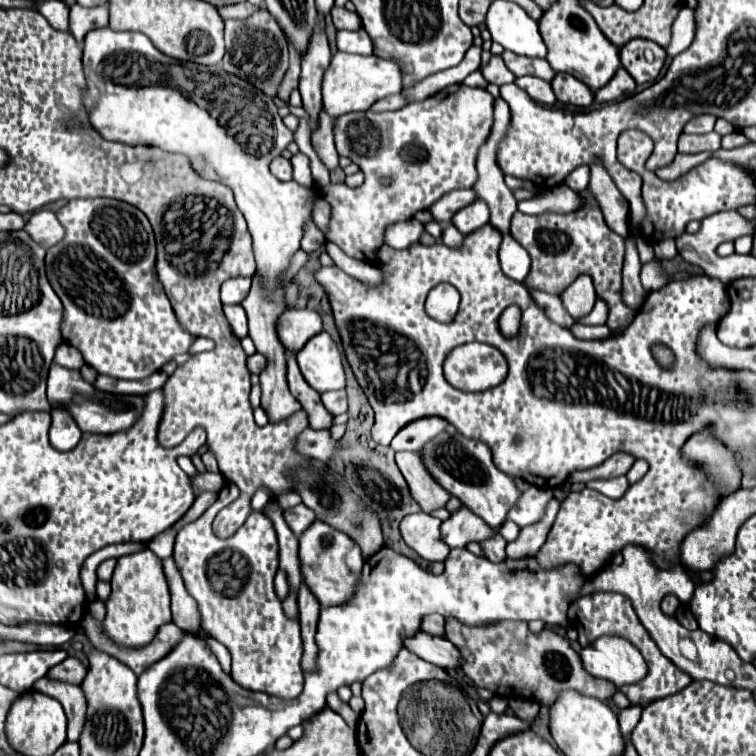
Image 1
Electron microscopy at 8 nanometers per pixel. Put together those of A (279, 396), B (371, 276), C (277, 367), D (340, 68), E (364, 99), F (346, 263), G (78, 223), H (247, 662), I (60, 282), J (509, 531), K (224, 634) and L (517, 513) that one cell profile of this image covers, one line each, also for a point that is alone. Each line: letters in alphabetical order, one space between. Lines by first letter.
A C
B F
D E
G I
H K
J
L

